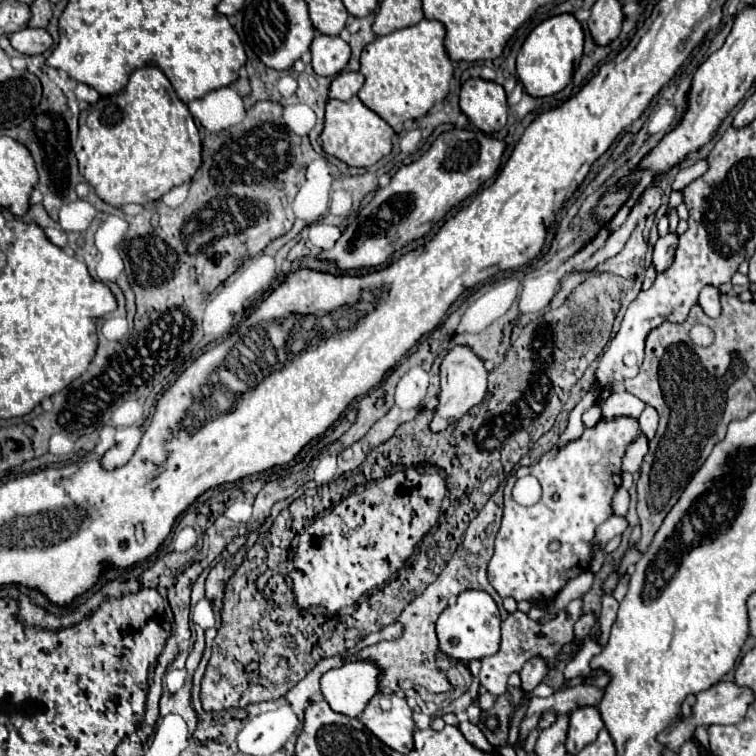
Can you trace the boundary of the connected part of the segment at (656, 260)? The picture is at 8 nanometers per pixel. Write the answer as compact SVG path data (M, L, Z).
M669 231L667 235L659 237L659 241L655 243L655 251L653 251L653 265L655 269L661 273L663 269L667 269L673 263L675 251L679 245L679 235L675 231Z

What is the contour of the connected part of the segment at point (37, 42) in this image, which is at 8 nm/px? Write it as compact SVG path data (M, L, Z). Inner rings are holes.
M31 27L11 33L9 41L13 49L17 49L23 55L39 55L39 53L45 53L53 45L53 39L47 33L47 29L31 29Z

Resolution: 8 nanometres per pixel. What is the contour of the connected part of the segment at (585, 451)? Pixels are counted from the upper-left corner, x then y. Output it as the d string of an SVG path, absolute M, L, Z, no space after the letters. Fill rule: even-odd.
M629 417L599 421L565 449L545 453L539 463L521 467L507 479L503 523L487 569L489 583L501 597L513 597L515 601L541 597L547 601L557 595L571 577L587 571L593 533L597 525L613 515L611 495L621 485L621 457L637 433L639 425ZM525 475L537 477L543 487L541 499L531 507L519 505L511 495L515 481ZM551 539L561 541L561 549L555 553L547 549Z

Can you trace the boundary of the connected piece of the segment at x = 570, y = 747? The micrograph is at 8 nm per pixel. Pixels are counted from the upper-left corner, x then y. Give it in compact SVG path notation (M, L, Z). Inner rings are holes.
M583 705L569 713L569 733L567 733L567 751L577 755L579 749L593 743L599 731L603 729L603 719L597 715L597 707Z

